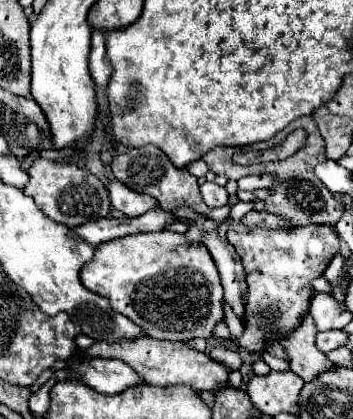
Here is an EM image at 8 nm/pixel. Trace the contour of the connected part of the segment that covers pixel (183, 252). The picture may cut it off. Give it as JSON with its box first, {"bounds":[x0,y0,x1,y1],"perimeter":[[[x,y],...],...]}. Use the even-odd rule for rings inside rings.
{"bounds":[81,231,225,343],"perimeter":[[[159,231],[107,241],[105,245],[99,245],[95,249],[93,261],[83,267],[81,281],[89,291],[107,297],[113,311],[135,321],[135,325],[141,325],[143,333],[153,339],[169,339],[183,343],[195,337],[209,339],[213,335],[215,325],[225,319],[223,287],[209,251],[203,243],[187,243],[181,233]]]}

